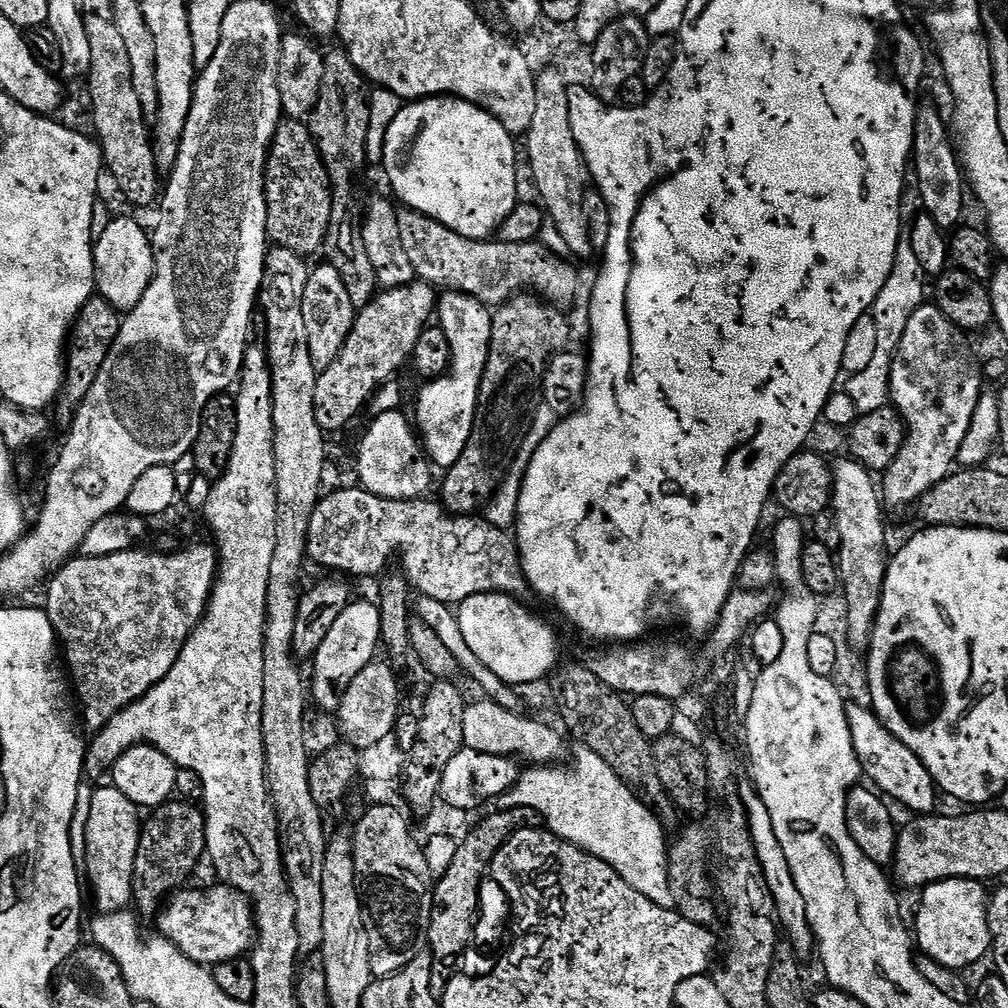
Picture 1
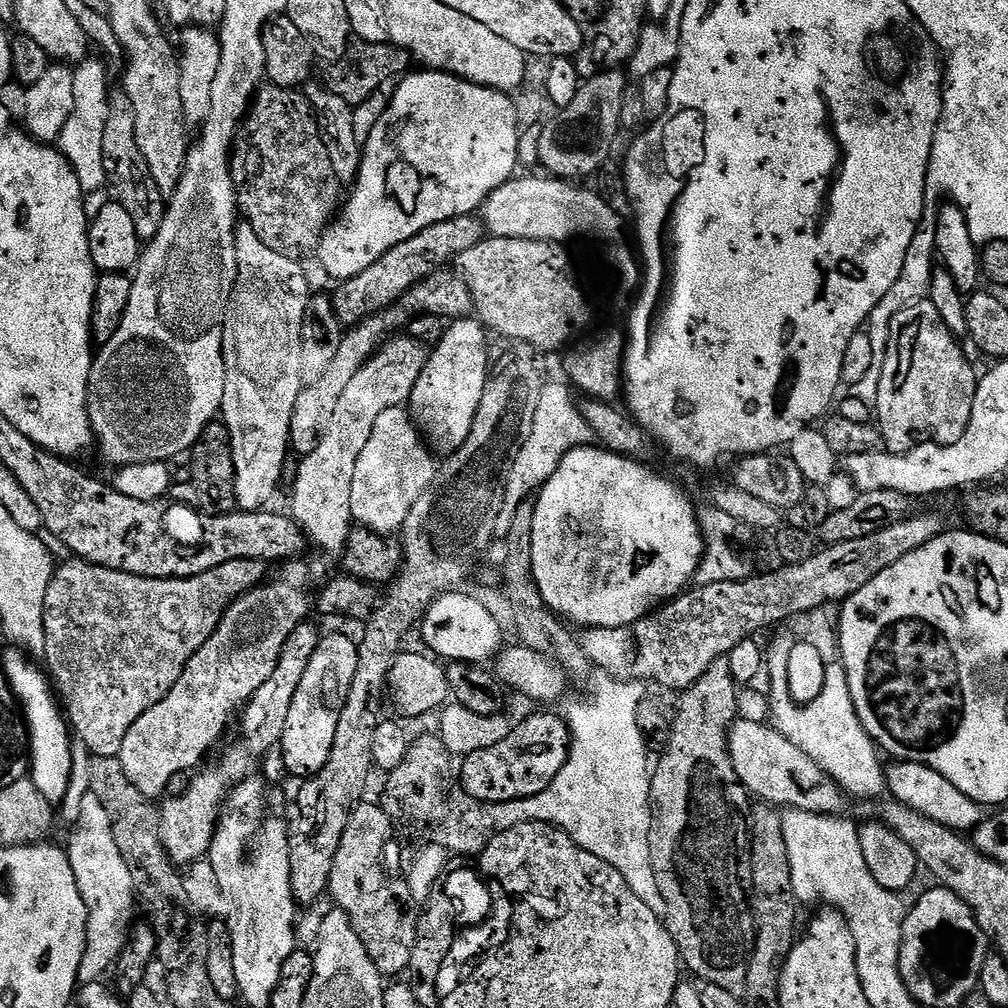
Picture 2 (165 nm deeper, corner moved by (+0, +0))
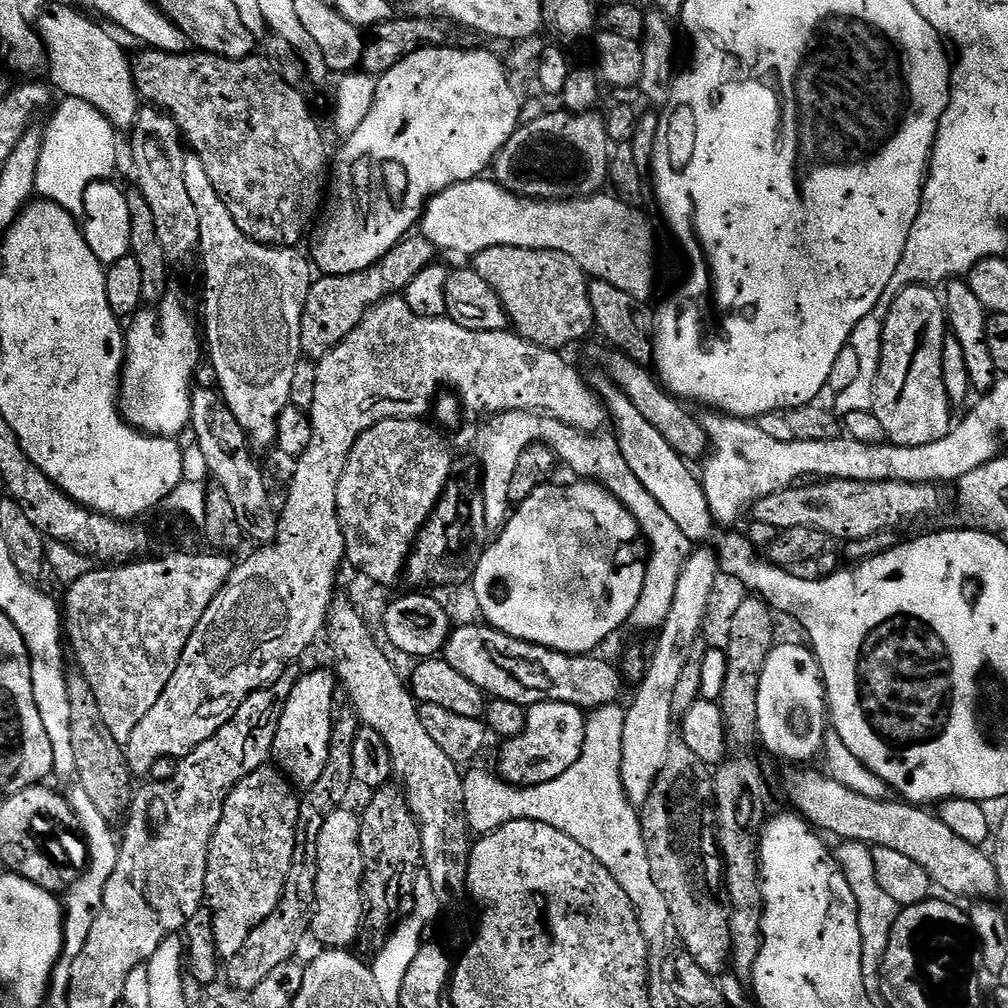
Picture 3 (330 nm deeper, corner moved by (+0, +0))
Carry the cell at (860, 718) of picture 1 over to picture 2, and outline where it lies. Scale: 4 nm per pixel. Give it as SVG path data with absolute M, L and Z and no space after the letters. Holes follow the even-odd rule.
M896 760L887 765L884 773L886 792L895 803L906 806L926 818L930 818L936 824L949 828L952 832L961 834L971 833L984 819L985 809L978 802L974 802L950 778L942 778L938 770L934 770L925 764L910 762L909 760ZM892 795L892 796L891 796Z

